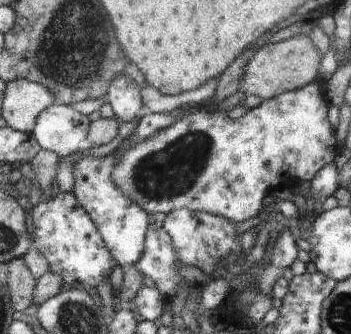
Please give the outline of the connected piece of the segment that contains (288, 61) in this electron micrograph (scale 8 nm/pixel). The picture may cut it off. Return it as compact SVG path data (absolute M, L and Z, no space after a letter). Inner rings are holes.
M297 35L277 43L265 43L255 50L251 60L247 62L239 90L245 95L260 97L262 100L274 99L287 90L297 90L315 83L319 74L321 52L309 40L309 36Z

